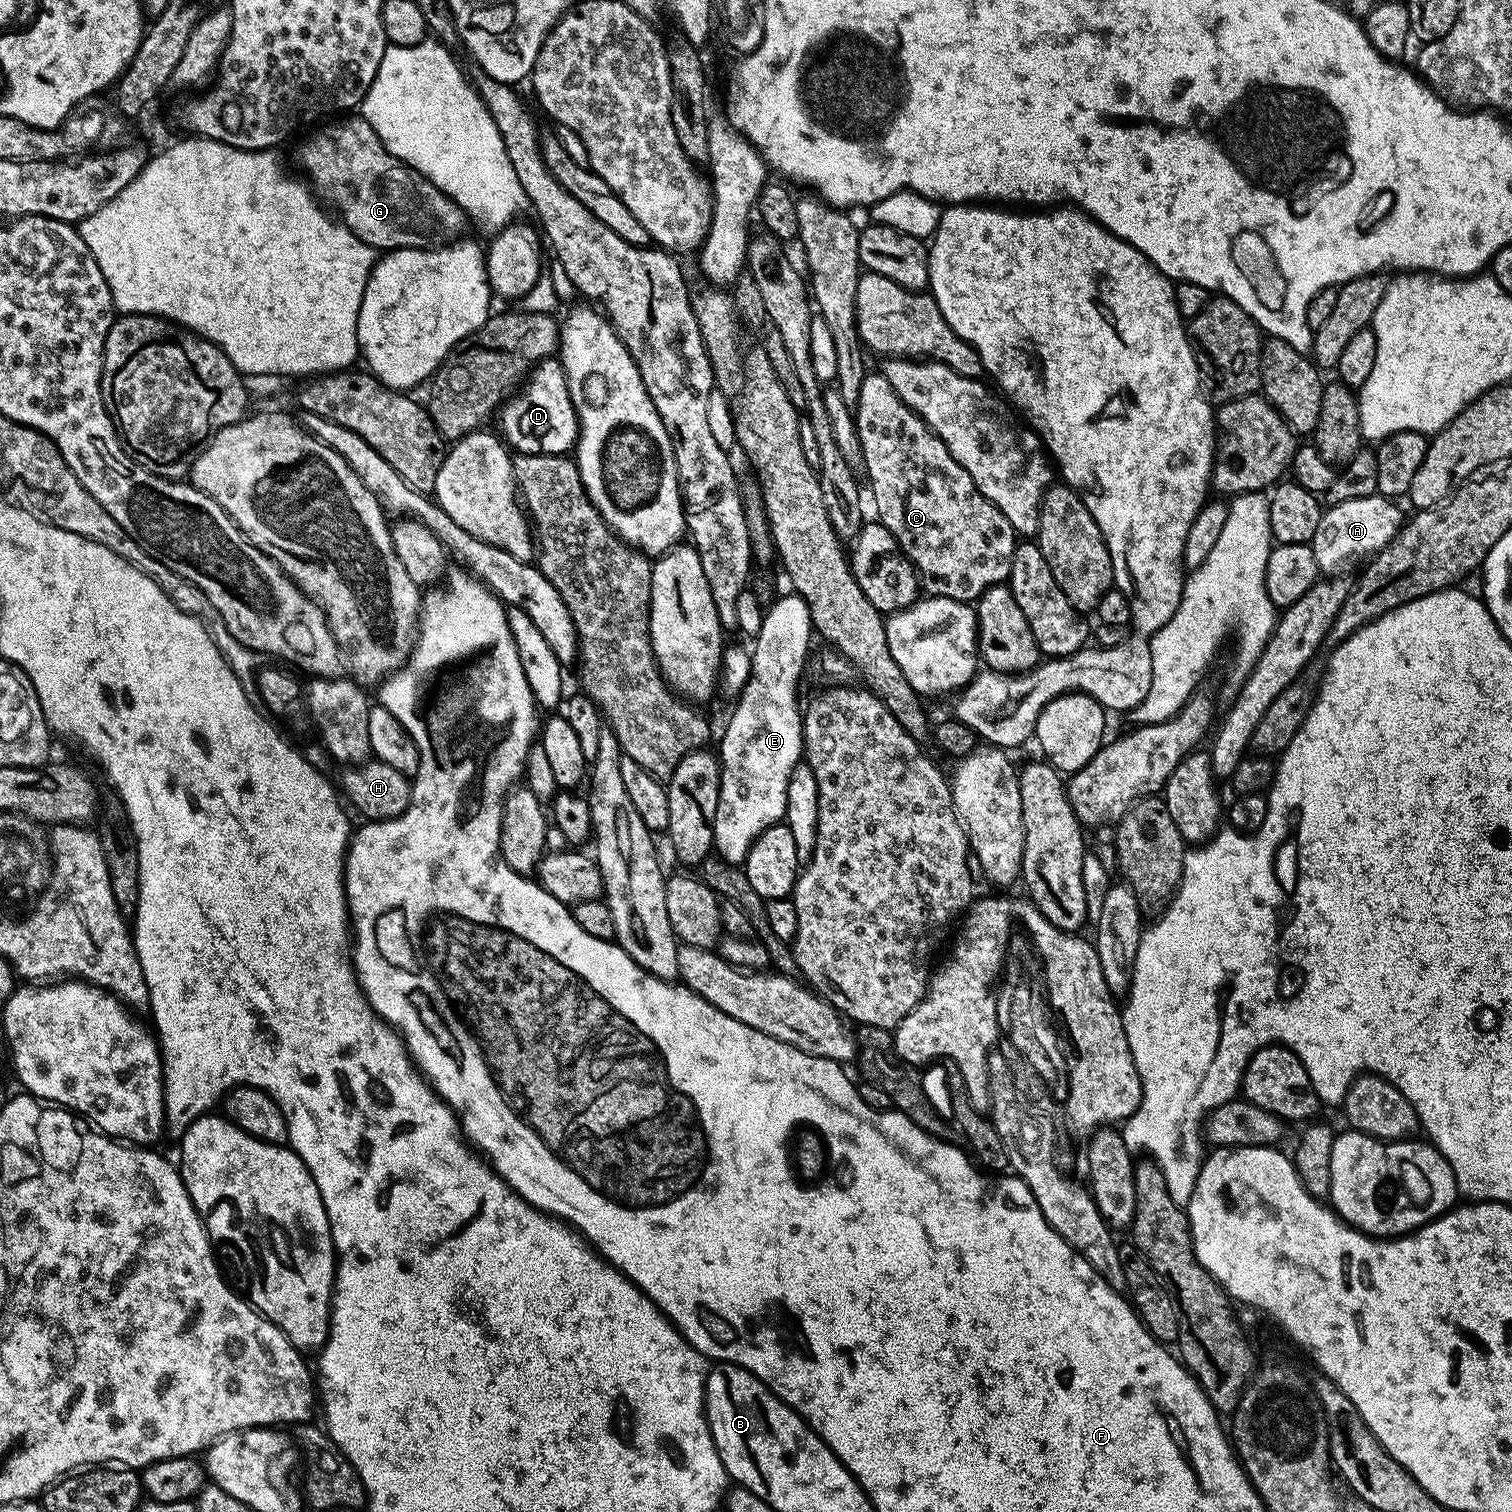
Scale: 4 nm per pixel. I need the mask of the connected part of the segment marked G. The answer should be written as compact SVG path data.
M352 115L340 118L337 124L325 123L320 126L325 128L317 127L312 130L317 132L309 131L309 136L300 144L300 164L305 172L303 175L314 189L315 195L325 205L333 204L344 215L341 216L342 223L362 242L377 250L442 248L445 244L461 239L465 235L465 212L447 194L438 190L434 182L425 180L409 164L403 164L396 156L390 155L382 138L378 138L374 126L370 126L363 115Z

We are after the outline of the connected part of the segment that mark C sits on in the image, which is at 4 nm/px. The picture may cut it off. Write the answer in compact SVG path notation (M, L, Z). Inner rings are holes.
M869 371L862 382L861 394L854 409L858 438L864 455L863 471L868 472L872 483L872 500L880 511L879 523L890 530L902 555L916 568L920 587L928 596L954 598L975 602L995 584L1007 581L1016 553L1018 537L994 505L974 486L974 478L956 459L950 450L926 426L926 422L894 390L883 371Z

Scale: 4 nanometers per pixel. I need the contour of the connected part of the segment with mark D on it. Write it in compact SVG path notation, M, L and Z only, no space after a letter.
M559 359L536 365L530 379L501 407L499 435L509 449L525 456L562 456L571 453L580 437L580 420L570 398L568 379Z

